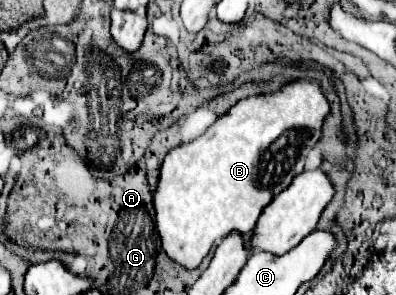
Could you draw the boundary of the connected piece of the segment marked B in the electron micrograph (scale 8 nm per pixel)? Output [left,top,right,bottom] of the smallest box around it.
[154,79,330,269]

